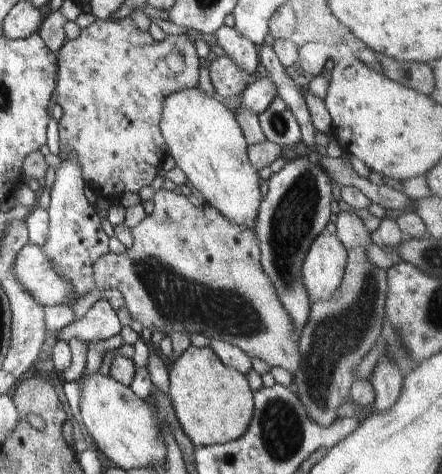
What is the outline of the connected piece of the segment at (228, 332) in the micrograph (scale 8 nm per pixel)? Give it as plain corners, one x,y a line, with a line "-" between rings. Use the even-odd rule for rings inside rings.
156,190
156,193
154,193
154,197
152,197
151,200
154,201
154,211
152,211
152,213
139,225
136,225
136,227
131,229
134,237
133,247
127,249
126,253
123,255
115,255
108,251
93,264
93,281
96,285
100,289
119,290
124,296
125,307
130,313
130,316
140,323
140,325
144,326
144,328
146,327
146,329
150,329
151,331
152,329
156,329
163,332
165,335
169,335
171,332
187,332
190,335
201,334
210,340
218,339
242,349
250,359
258,357
258,359
266,362
270,368
281,367
294,375
300,368
301,356
297,345
300,332
294,330
288,313
282,308
282,305
278,300
273,284
262,270
261,252
253,231
250,228
246,228
244,225
231,223
224,215
222,215
222,213
220,213
220,211
217,211
207,203
204,203
199,207
194,207
186,196
176,195
176,193
169,190

